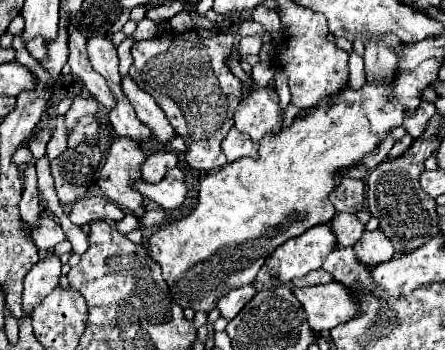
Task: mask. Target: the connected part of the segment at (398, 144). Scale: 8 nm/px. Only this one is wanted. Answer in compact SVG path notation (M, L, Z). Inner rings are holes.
M407 133L403 139L399 139L399 141L395 141L395 145L391 147L391 151L389 151L389 159L395 159L395 157L399 157L403 151L407 151L407 147L411 145L411 135Z

